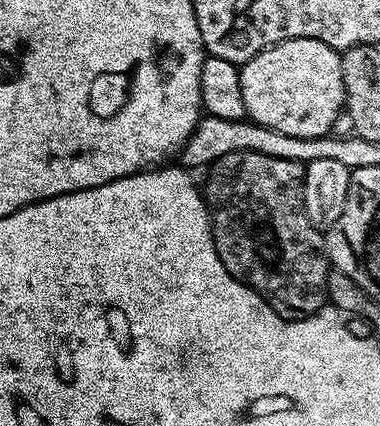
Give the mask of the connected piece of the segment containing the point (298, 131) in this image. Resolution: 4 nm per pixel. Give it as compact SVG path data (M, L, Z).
M293 38L261 50L239 69L241 98L245 98L246 119L269 130L289 134L289 138L326 136L344 111L347 95L341 78L341 52L317 38Z

